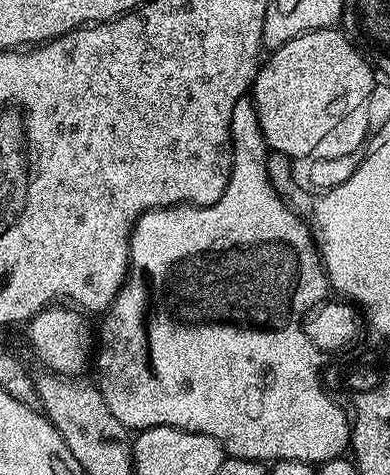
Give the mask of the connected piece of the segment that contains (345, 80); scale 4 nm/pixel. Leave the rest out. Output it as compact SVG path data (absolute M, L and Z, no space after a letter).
M331 27L302 33L273 50L270 58L261 62L254 77L252 100L260 131L271 150L312 151L325 137L328 123L334 123L348 110L355 109L356 103L368 96L374 82L374 69L361 55L359 46L345 33Z

